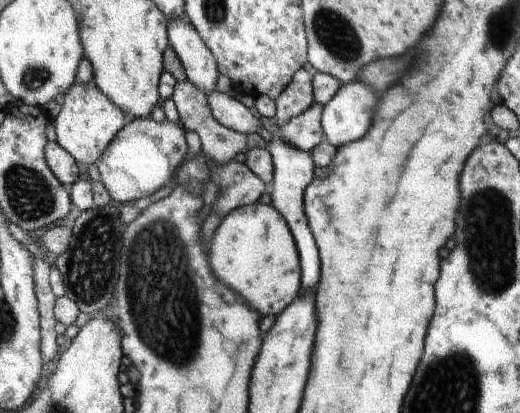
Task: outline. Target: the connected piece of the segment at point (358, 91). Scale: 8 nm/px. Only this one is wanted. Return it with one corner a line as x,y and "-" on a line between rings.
361,80
343,84
343,88
337,90
335,98
331,98
323,106
321,126
324,138
337,149
344,144
349,144
349,142
355,142
359,138
363,138
367,134
367,130
371,128
371,120
373,120
373,112
375,112
377,102
379,100
377,100
375,92
367,84
363,84

